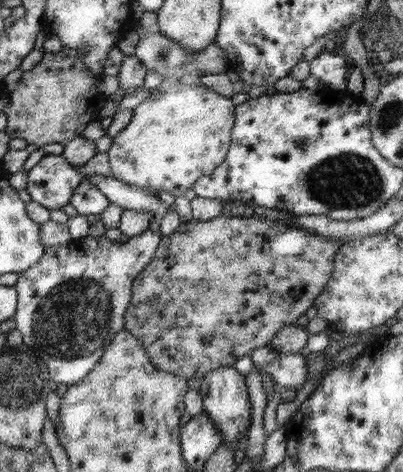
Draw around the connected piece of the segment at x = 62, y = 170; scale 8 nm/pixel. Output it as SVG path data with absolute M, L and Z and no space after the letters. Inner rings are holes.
M47 153L27 173L28 182L25 189L30 194L31 200L39 203L44 208L50 209L50 212L71 203L70 197L75 195L75 191L84 178L83 175L78 173L77 168L68 163L67 159L64 159L64 156Z

